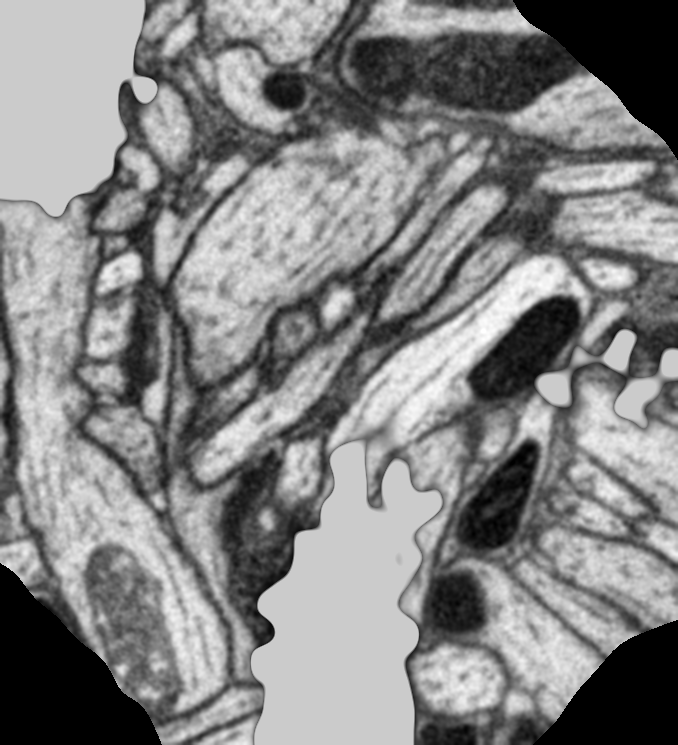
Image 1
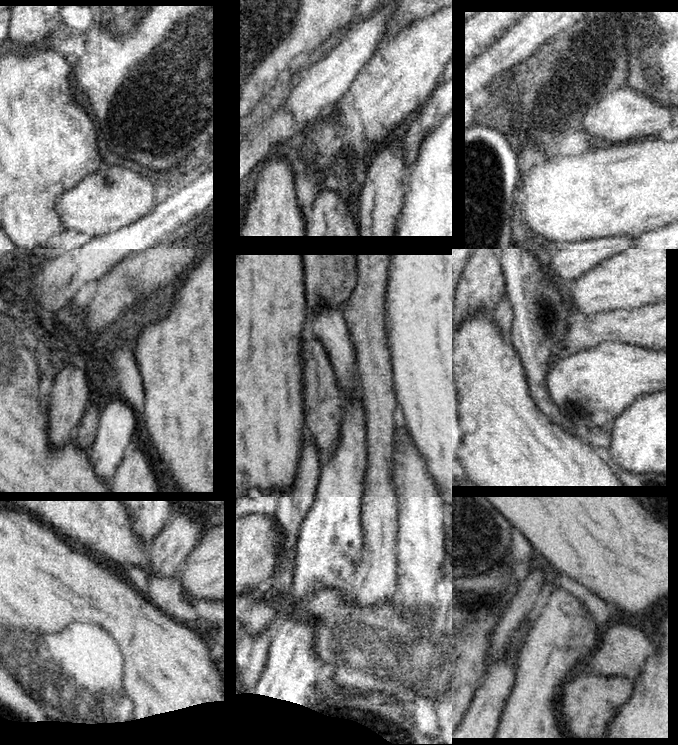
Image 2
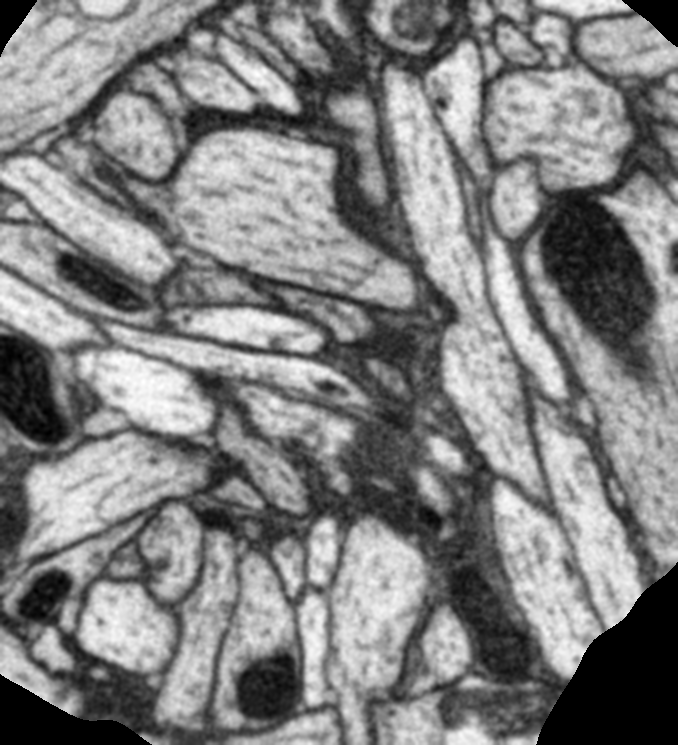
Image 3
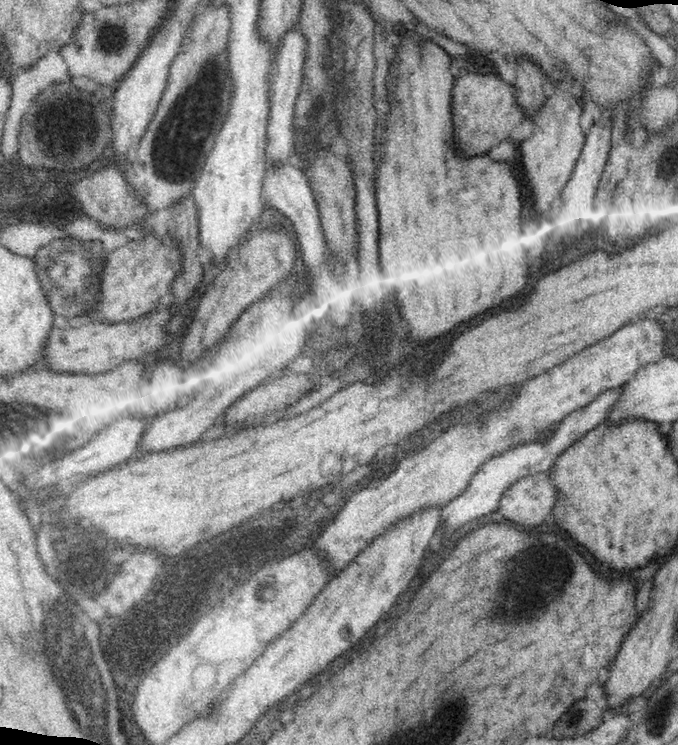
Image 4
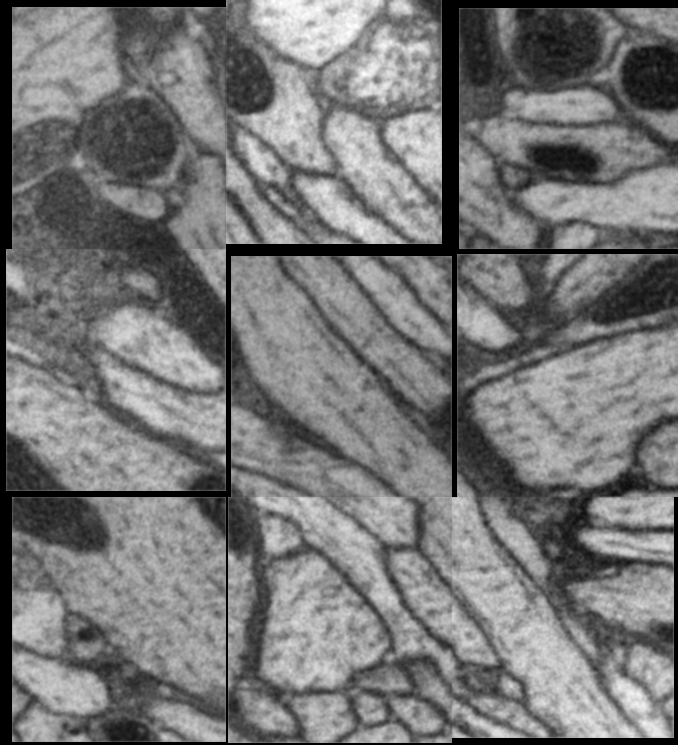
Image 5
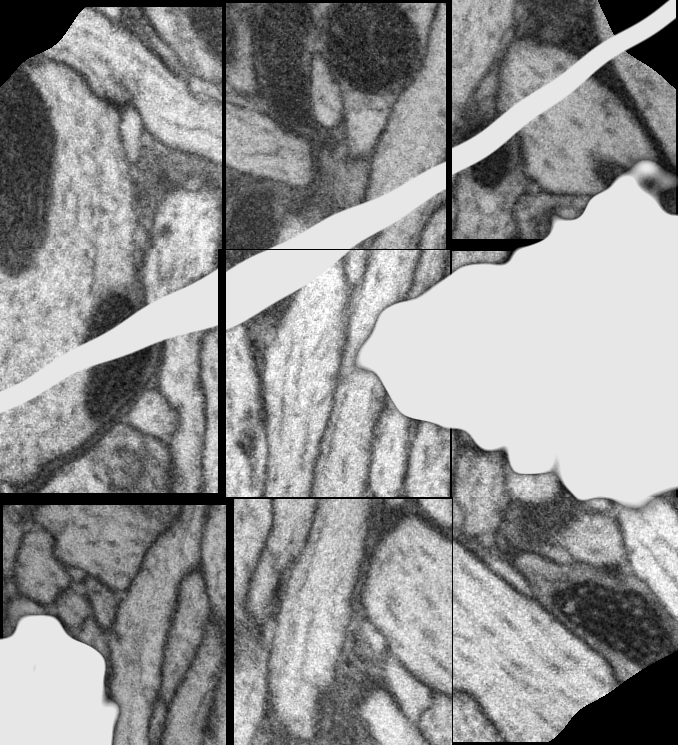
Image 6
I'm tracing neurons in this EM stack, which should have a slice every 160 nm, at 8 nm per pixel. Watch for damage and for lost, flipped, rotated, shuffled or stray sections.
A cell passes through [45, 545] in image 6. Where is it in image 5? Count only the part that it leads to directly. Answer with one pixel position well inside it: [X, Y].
[325, 717]

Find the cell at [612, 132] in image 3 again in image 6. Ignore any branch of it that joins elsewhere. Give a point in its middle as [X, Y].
[103, 518]

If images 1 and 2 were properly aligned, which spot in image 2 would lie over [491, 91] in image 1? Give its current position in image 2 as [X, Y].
[267, 15]

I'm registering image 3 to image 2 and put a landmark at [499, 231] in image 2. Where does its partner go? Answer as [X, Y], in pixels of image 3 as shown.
[378, 517]

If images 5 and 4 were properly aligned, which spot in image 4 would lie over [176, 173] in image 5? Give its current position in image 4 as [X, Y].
[126, 526]

